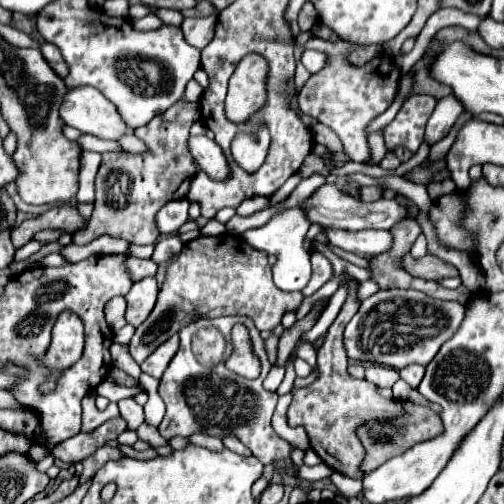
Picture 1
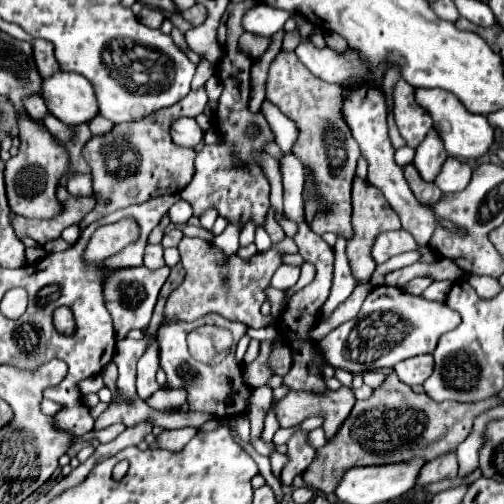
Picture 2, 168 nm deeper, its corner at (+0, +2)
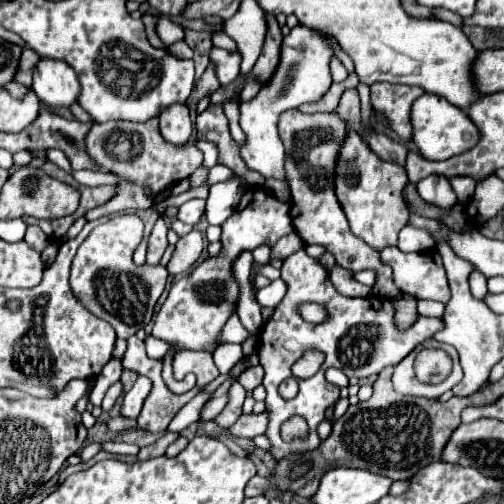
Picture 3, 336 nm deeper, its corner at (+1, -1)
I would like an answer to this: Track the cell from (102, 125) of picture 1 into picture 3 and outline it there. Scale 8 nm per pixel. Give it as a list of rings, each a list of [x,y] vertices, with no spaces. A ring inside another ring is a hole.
[[[41,59],[33,73],[31,89],[51,109],[69,109],[77,103],[77,95],[81,93],[81,83],[73,67],[65,61]]]

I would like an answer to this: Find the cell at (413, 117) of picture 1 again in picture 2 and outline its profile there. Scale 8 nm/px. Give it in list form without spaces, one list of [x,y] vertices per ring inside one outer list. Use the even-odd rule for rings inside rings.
[[[398,80],[392,90],[396,126],[410,148],[416,148],[432,128],[430,116],[416,104],[414,88],[406,80]]]

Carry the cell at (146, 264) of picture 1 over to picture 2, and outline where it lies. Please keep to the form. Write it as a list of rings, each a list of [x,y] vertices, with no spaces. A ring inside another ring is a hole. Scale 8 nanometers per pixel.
[[[148,244],[146,246],[146,254],[144,254],[144,266],[148,268],[160,268],[164,266],[164,258],[162,258],[162,244]]]

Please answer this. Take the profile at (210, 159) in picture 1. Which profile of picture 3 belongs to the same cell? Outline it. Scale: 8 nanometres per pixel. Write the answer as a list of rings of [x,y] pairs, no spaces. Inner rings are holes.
[[[171,105],[159,113],[159,127],[165,141],[173,145],[185,145],[193,135],[193,123],[189,119],[189,109],[185,105]]]

